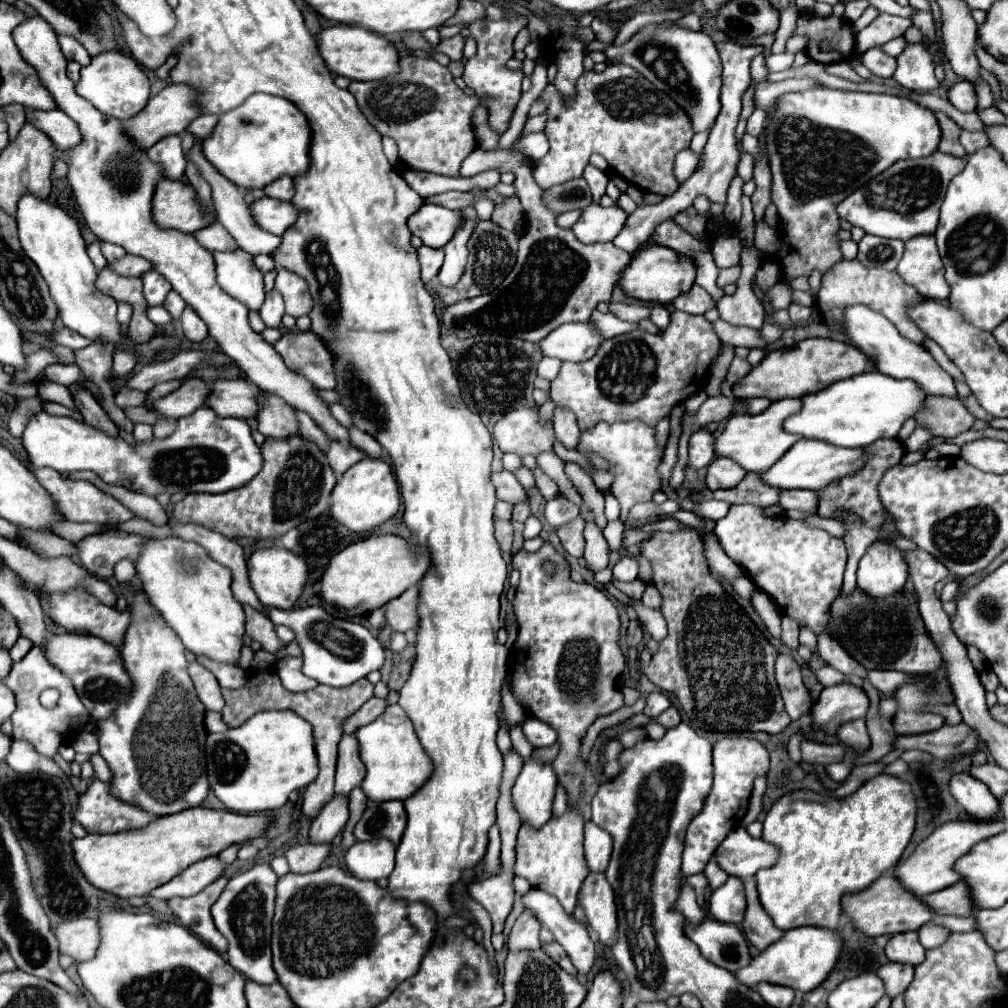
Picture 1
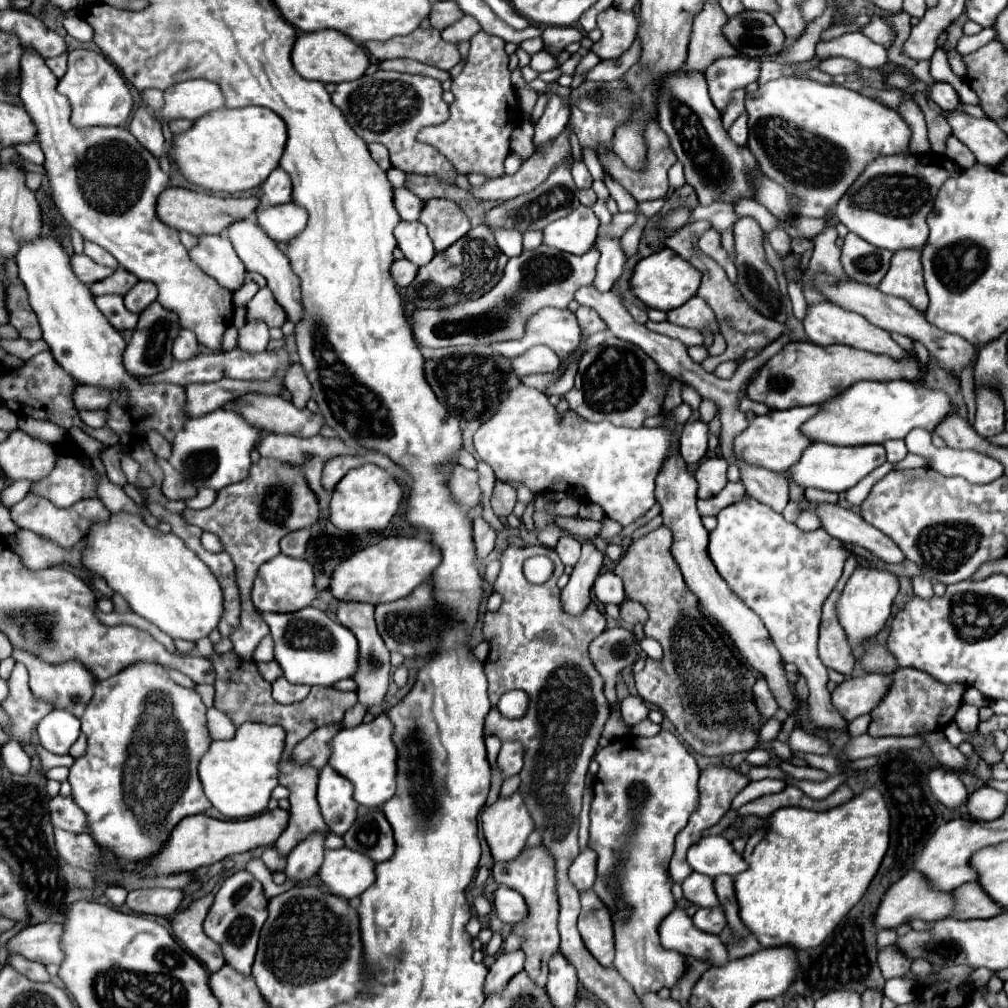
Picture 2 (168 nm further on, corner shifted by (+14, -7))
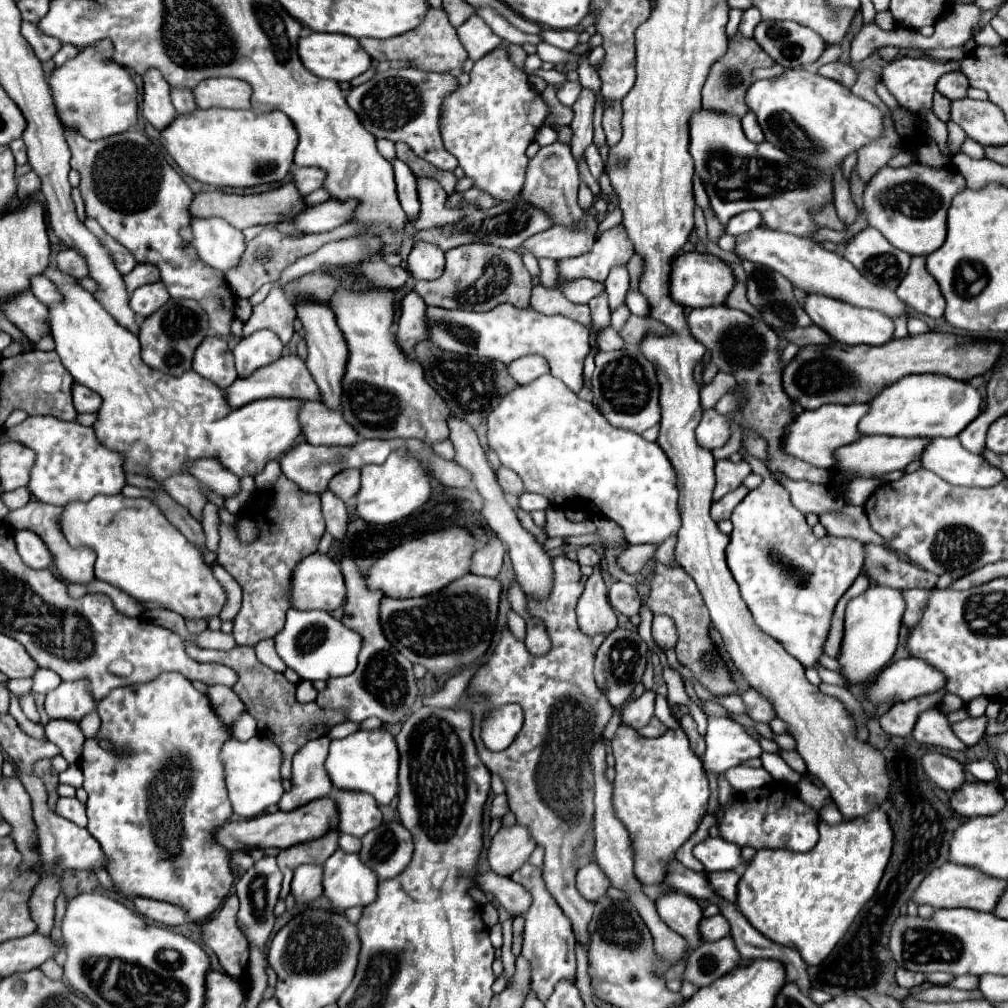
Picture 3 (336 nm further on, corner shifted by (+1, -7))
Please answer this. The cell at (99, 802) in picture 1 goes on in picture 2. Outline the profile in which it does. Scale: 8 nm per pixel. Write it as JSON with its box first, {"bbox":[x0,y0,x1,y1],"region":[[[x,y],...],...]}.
{"bbox":[50,795,86,833],"region":[[[56,795],[50,801],[50,817],[56,829],[64,829],[70,833],[84,833],[86,831],[86,817],[84,811],[74,803],[72,797]]]}

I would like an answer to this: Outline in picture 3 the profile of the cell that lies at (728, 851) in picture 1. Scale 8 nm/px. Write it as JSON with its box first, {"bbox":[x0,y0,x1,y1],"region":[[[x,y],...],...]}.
{"bbox":[693,837,747,873],"region":[[[709,837],[693,849],[695,857],[703,863],[707,873],[727,871],[727,869],[745,869],[747,861],[741,857],[741,849],[735,843],[729,843],[721,837]]]}

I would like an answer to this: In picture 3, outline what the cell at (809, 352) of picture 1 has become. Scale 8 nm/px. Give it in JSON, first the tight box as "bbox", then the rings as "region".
{"bbox":[783,333,1001,409],"region":[[[927,333],[927,335],[907,335],[905,339],[893,339],[887,345],[871,347],[871,345],[843,345],[843,343],[827,343],[827,345],[807,345],[801,347],[789,365],[783,369],[783,389],[789,399],[799,403],[803,409],[819,409],[825,403],[869,403],[885,385],[899,381],[905,375],[945,375],[957,381],[969,381],[975,375],[985,373],[993,367],[1001,353],[1001,345],[995,341],[961,341],[955,335],[947,333]]]}

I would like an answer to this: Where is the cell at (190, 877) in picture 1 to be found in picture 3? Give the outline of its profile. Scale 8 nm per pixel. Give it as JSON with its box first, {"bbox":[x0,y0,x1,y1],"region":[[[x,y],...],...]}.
{"bbox":[135,897,187,925],"region":[[[135,897],[135,907],[141,915],[163,923],[163,925],[181,925],[187,919],[187,911],[179,905],[167,903],[167,901],[157,901],[157,899],[149,899],[149,897]]]}

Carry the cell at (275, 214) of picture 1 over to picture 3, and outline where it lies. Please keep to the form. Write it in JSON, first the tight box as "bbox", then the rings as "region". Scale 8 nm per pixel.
{"bbox":[293,201,355,235],"region":[[[323,201],[317,203],[313,207],[305,207],[299,215],[293,217],[293,225],[299,233],[311,235],[311,233],[323,233],[323,231],[331,231],[343,223],[351,221],[353,209],[355,209],[355,201]]]}

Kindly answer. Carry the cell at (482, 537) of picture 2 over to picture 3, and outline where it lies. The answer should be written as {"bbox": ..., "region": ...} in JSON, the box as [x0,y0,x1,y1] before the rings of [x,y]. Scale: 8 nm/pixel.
{"bbox":[471,537,505,577],"region":[[[491,537],[487,545],[483,545],[473,553],[471,573],[495,577],[503,565],[503,555],[505,555],[505,545],[497,537]]]}

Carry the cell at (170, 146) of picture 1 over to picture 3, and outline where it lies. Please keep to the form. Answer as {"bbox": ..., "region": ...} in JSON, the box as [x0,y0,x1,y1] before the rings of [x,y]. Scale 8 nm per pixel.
{"bbox":[141,71,177,133],"region":[[[159,71],[147,73],[147,77],[143,77],[143,83],[145,83],[145,87],[143,87],[141,113],[161,133],[177,117],[177,111],[171,105],[171,97],[169,97],[169,85],[161,77]]]}

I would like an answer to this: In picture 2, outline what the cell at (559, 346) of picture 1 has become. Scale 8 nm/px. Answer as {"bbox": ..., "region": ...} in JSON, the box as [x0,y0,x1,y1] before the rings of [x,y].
{"bbox":[512,345,560,379],"region":[[[538,345],[538,347],[528,349],[520,357],[512,359],[512,369],[514,369],[514,375],[522,379],[524,375],[554,371],[554,369],[558,369],[558,363],[560,363],[560,359],[556,353],[552,353],[544,345]]]}

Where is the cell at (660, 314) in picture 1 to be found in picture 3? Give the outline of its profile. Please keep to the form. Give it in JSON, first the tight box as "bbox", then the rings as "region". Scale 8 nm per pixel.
{"bbox":[627,291,651,317],"region":[[[631,291],[627,293],[627,307],[631,309],[633,315],[639,315],[639,317],[649,317],[649,311],[651,311],[647,299],[641,293],[631,293]]]}

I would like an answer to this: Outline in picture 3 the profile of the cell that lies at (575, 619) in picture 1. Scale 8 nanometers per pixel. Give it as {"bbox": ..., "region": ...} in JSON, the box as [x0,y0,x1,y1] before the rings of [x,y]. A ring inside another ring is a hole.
{"bbox":[469,557,615,951],"region":[[[553,557],[553,585],[545,599],[527,597],[527,613],[539,619],[551,639],[547,655],[531,655],[523,641],[519,641],[509,627],[503,627],[499,641],[471,683],[469,691],[483,691],[489,695],[489,705],[479,703],[473,707],[473,739],[479,757],[491,773],[499,773],[505,781],[509,807],[517,823],[529,827],[539,845],[545,847],[543,879],[549,893],[555,897],[563,913],[573,923],[575,939],[589,951],[589,921],[593,917],[591,901],[583,899],[575,887],[577,849],[593,825],[593,769],[589,751],[593,743],[603,737],[603,731],[613,717],[615,709],[597,687],[593,677],[595,653],[607,635],[585,635],[575,621],[575,603],[583,591],[579,583],[579,563],[567,557]],[[507,703],[523,705],[525,723],[515,741],[503,751],[489,751],[481,739],[483,719],[489,711]]]}

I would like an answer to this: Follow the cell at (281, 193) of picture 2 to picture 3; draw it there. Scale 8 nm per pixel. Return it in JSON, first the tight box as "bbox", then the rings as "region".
{"bbox":[293,167,325,195],"region":[[[295,167],[293,169],[293,183],[301,195],[309,195],[323,185],[325,173],[317,167]]]}

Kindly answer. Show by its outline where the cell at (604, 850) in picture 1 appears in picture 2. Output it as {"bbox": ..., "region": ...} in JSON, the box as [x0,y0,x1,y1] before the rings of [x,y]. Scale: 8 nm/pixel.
{"bbox":[568,847,596,891],"region":[[[586,847],[576,859],[574,863],[570,865],[570,873],[568,873],[572,885],[578,889],[578,891],[586,891],[586,889],[592,889],[594,885],[594,879],[596,879],[596,853]]]}

